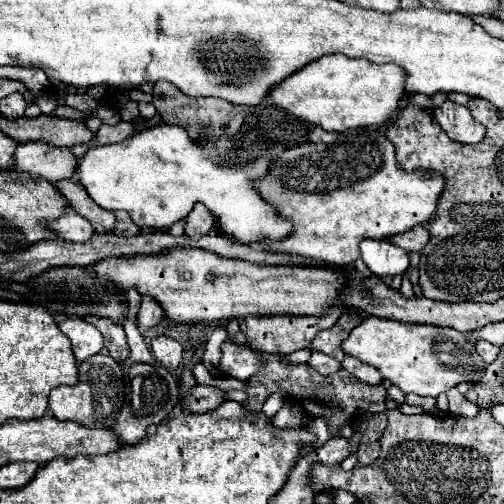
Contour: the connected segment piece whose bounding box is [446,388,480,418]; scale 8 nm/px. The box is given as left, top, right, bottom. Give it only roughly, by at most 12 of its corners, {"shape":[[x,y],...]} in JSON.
{"shape":[[456,388],[446,392],[450,410],[458,416],[474,418],[476,404],[466,402]]}

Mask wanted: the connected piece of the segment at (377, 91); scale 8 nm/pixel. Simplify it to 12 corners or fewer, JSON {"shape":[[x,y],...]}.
{"shape":[[328,54],[266,100],[328,132],[384,124],[402,70]]}

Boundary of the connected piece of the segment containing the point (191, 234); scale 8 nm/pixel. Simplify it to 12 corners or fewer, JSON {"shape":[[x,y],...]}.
{"shape":[[196,204],[186,218],[186,236],[198,240],[216,226],[214,214]]}

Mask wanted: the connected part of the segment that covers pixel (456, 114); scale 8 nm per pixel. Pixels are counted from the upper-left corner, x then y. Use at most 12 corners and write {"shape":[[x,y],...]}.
{"shape":[[446,100],[434,118],[454,142],[478,144],[486,132],[466,106]]}

